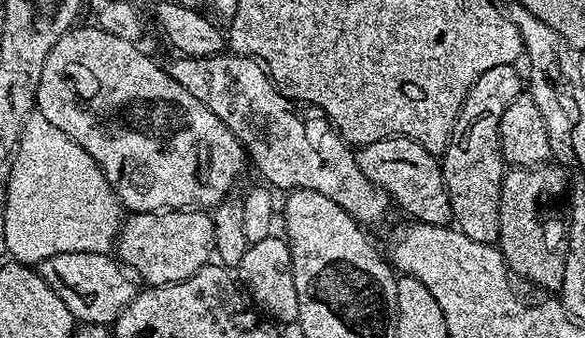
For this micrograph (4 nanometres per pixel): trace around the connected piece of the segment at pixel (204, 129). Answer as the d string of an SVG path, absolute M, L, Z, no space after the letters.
M96 25L81 26L74 26L63 37L59 37L51 53L47 53L47 61L43 61L43 77L39 77L36 110L47 121L51 121L55 129L63 129L63 133L67 133L71 141L75 141L84 151L91 153L91 157L107 177L111 189L117 194L117 200L121 202L122 208L130 212L156 211L160 213L170 209L212 209L218 203L223 202L225 196L236 188L233 186L236 185L245 163L247 167L245 147L237 140L235 133L231 133L231 129L227 129L227 125L223 125L223 121L219 121L219 117L215 117L215 113L211 113L211 109L207 109L207 105L203 105L199 97L191 97L191 93L187 93L187 89L179 85L179 81L169 76L164 66L160 67L151 56L144 55L137 43L123 41L123 37L111 37L111 33L107 33L102 27Z

